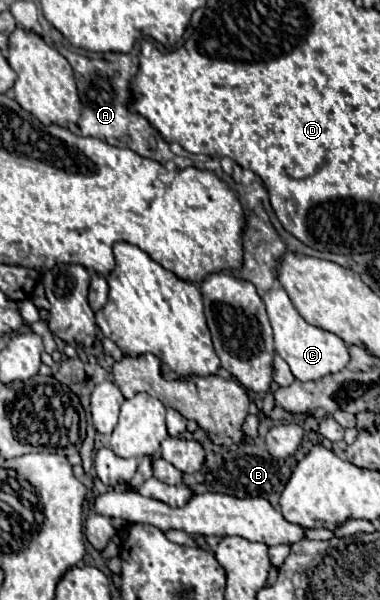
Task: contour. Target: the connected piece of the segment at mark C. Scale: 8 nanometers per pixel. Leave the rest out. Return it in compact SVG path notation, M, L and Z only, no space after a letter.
M269 290L263 296L263 302L267 306L267 314L269 314L269 322L273 326L273 338L275 338L275 352L289 364L293 376L301 382L317 382L319 378L327 376L327 374L335 374L339 370L345 368L345 364L351 360L349 356L349 348L347 344L321 328L315 328L311 324L307 324L301 314L295 310L293 302L289 300L285 290Z

